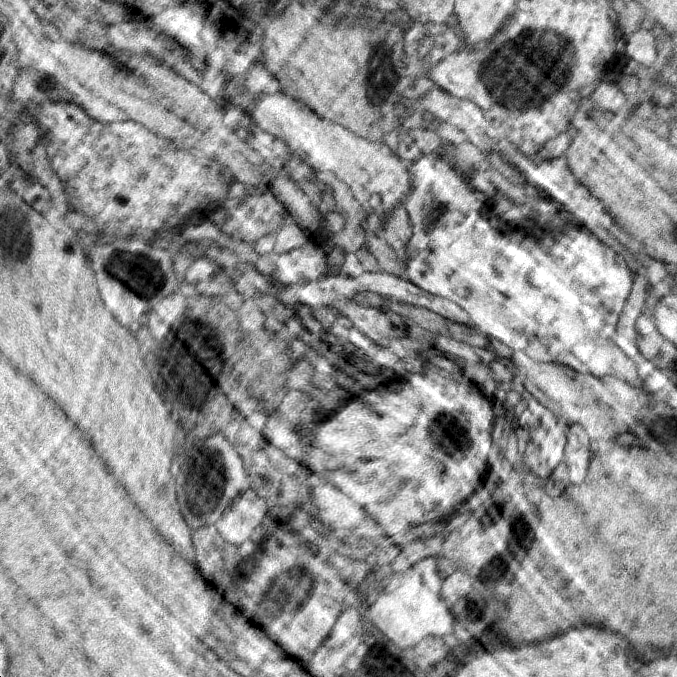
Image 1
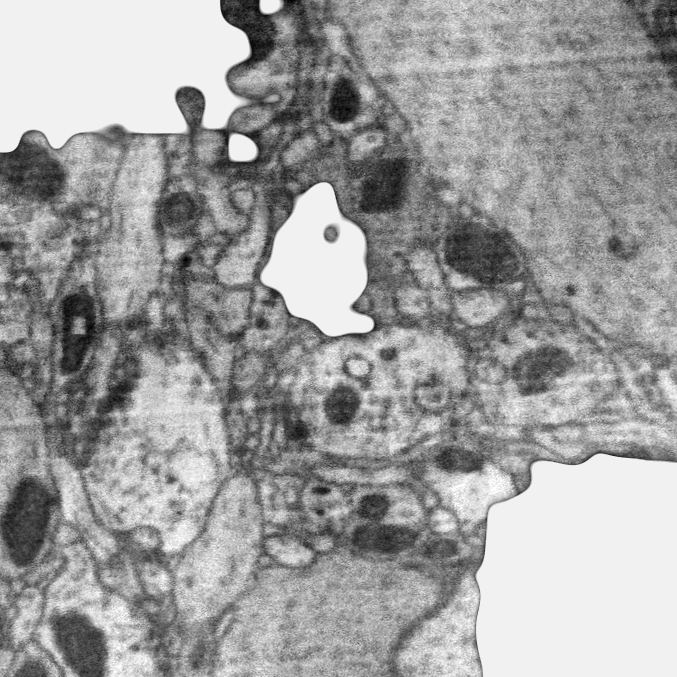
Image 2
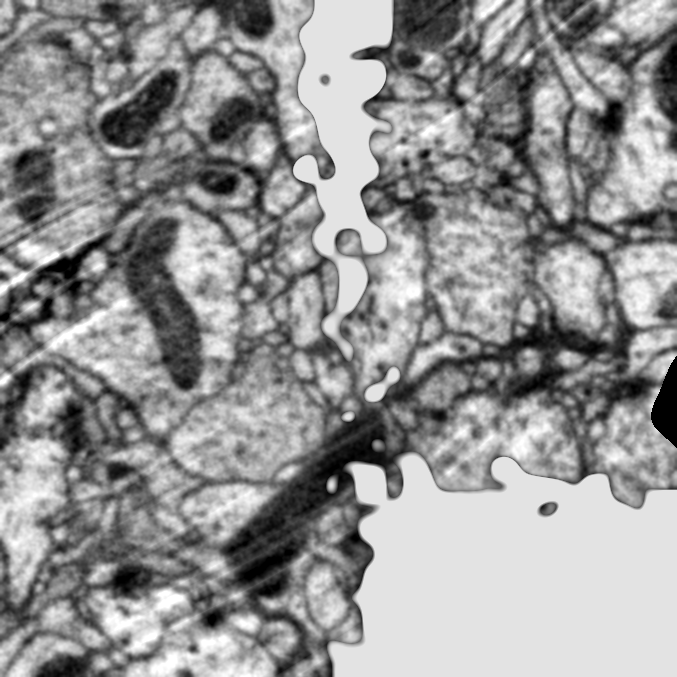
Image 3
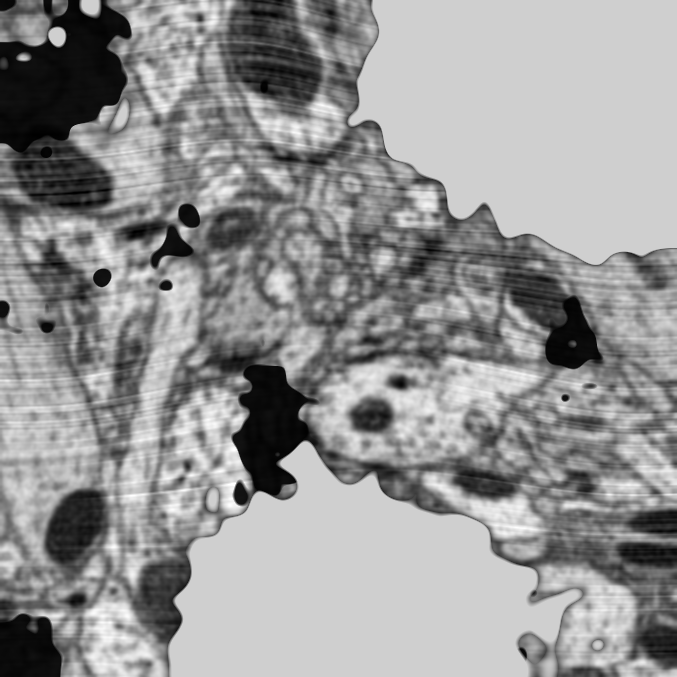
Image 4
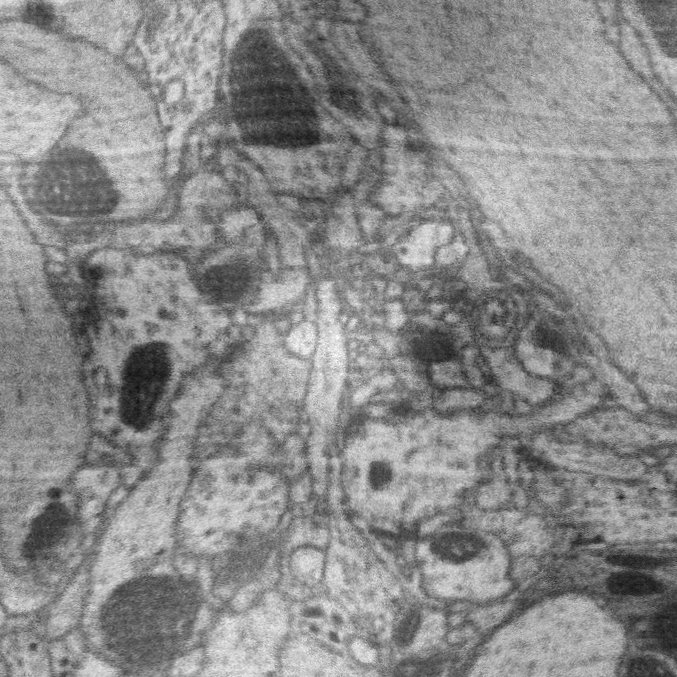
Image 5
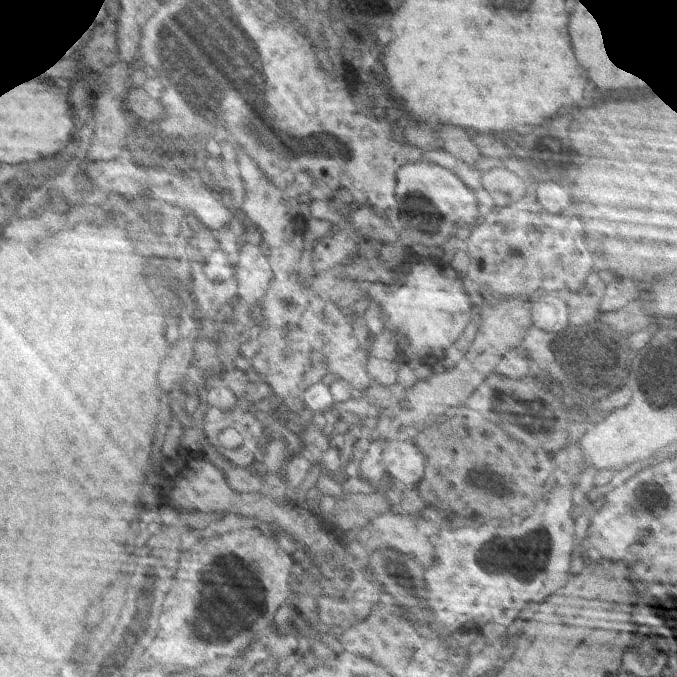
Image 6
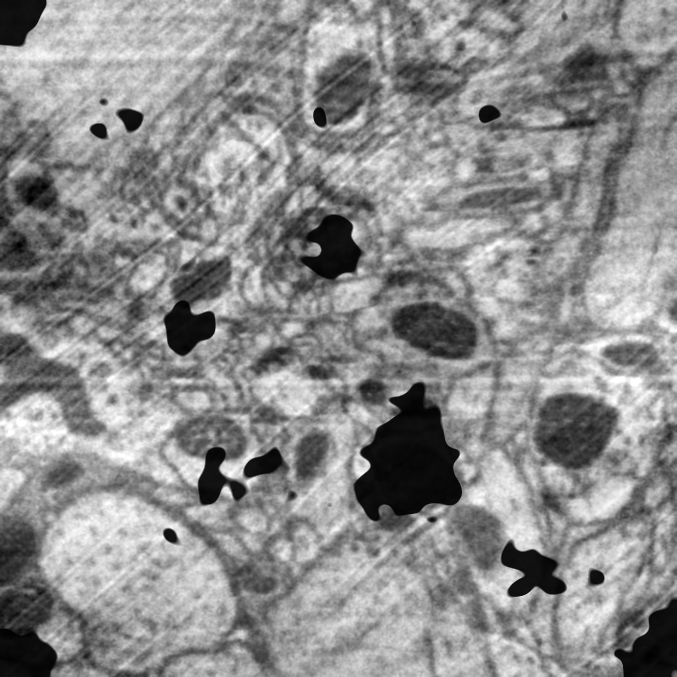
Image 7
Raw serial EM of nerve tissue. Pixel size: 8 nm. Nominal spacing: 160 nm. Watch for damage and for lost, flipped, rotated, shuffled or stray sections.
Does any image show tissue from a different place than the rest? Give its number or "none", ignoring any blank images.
3

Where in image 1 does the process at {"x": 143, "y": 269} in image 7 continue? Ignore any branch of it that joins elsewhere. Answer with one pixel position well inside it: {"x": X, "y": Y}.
{"x": 241, "y": 516}

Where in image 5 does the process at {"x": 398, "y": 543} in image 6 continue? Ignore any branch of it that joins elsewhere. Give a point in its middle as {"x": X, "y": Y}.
{"x": 275, "y": 292}

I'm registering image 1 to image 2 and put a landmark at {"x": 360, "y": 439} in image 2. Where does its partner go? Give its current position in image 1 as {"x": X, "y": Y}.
{"x": 465, "y": 462}

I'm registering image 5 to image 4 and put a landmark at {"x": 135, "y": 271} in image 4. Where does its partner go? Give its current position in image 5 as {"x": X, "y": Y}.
{"x": 150, "y": 297}

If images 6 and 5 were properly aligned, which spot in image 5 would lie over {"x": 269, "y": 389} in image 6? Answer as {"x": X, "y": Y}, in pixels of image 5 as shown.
{"x": 428, "y": 295}

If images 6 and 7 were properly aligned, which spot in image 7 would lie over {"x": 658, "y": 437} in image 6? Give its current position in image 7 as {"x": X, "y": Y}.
{"x": 519, "y": 484}

